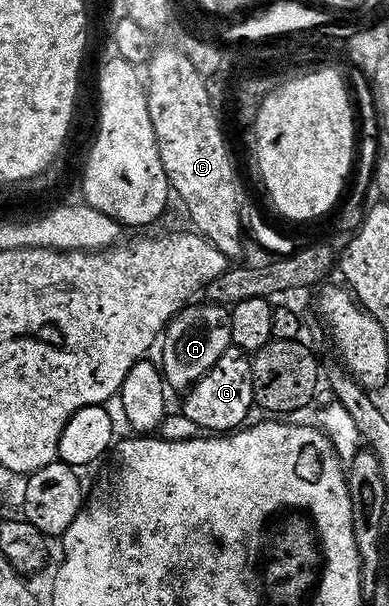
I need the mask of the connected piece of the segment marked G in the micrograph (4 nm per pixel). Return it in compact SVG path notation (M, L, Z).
M232 346L212 369L195 383L195 387L186 393L187 401L181 408L182 415L197 422L197 426L207 434L230 434L242 429L252 419L251 408L256 407L251 361L252 357L248 353Z

